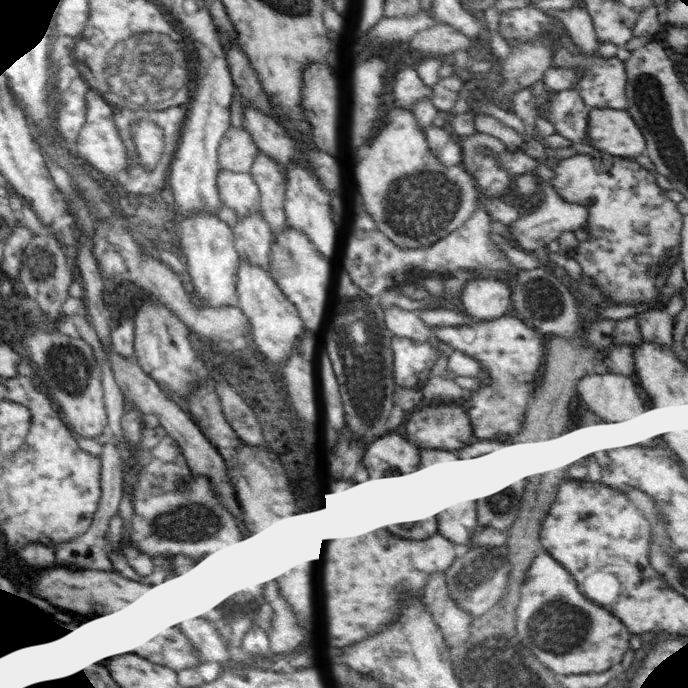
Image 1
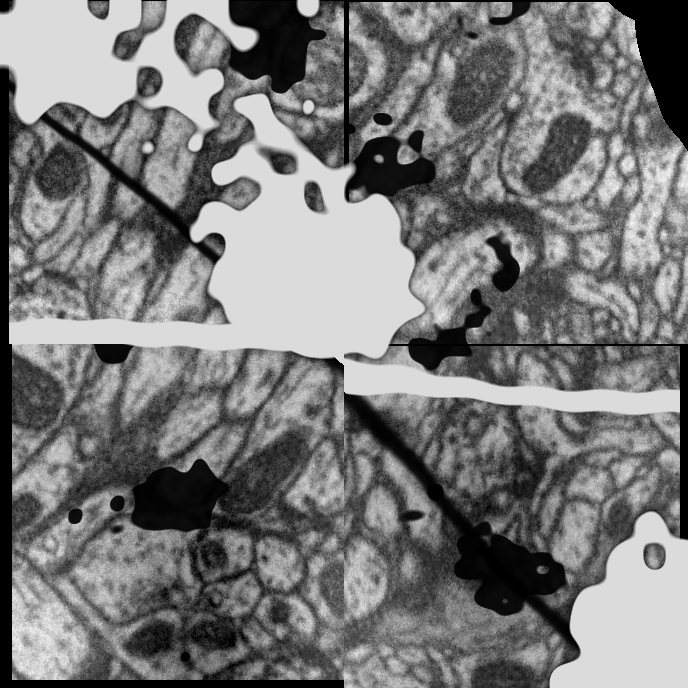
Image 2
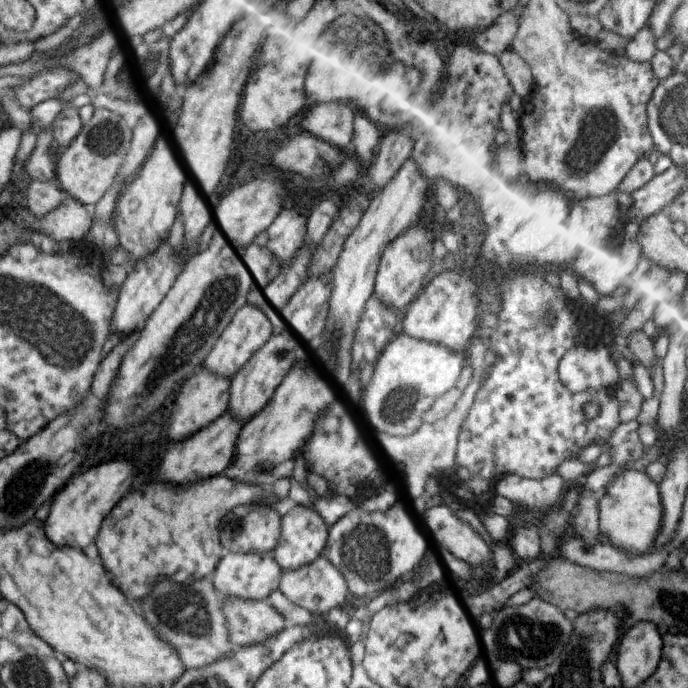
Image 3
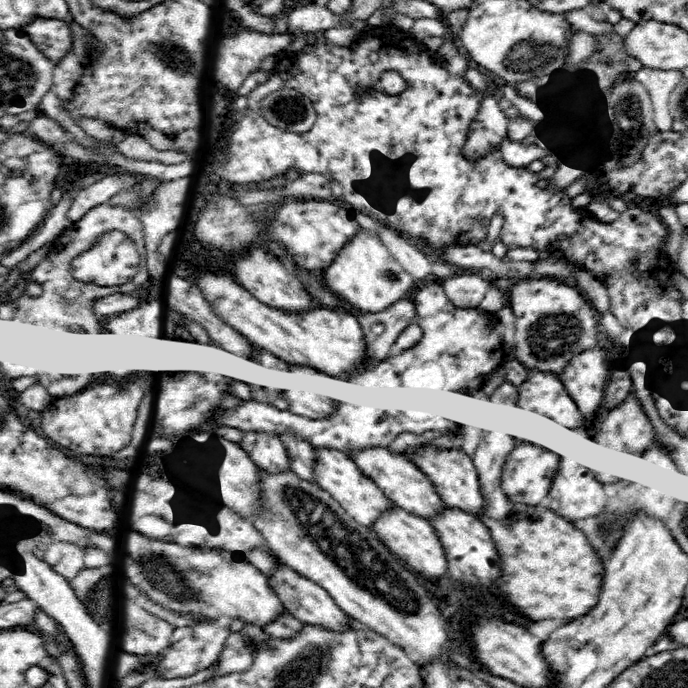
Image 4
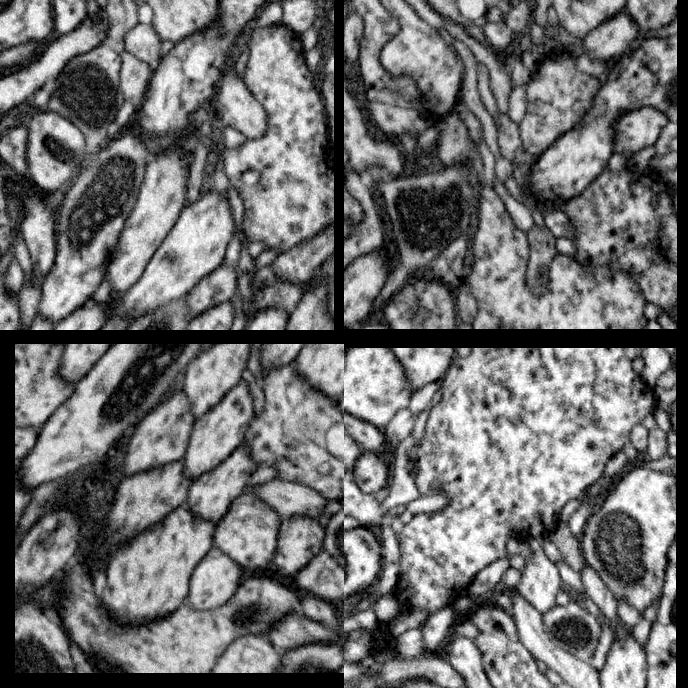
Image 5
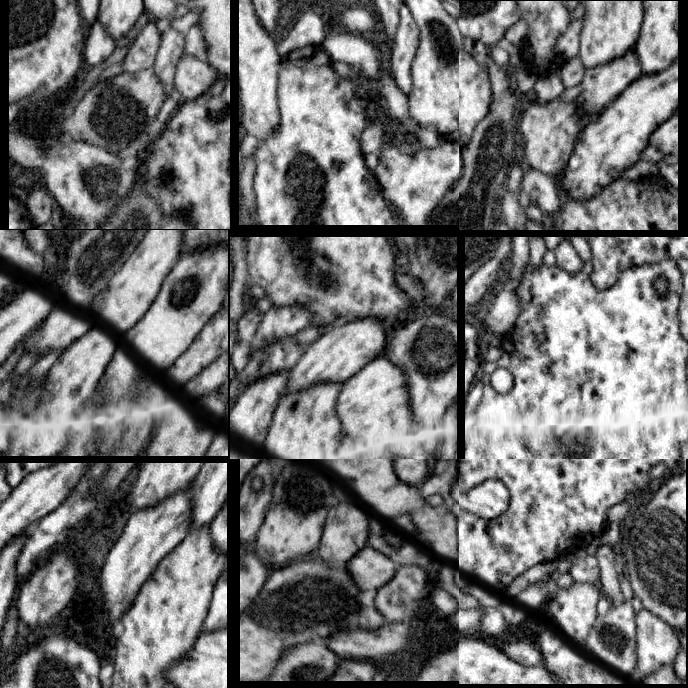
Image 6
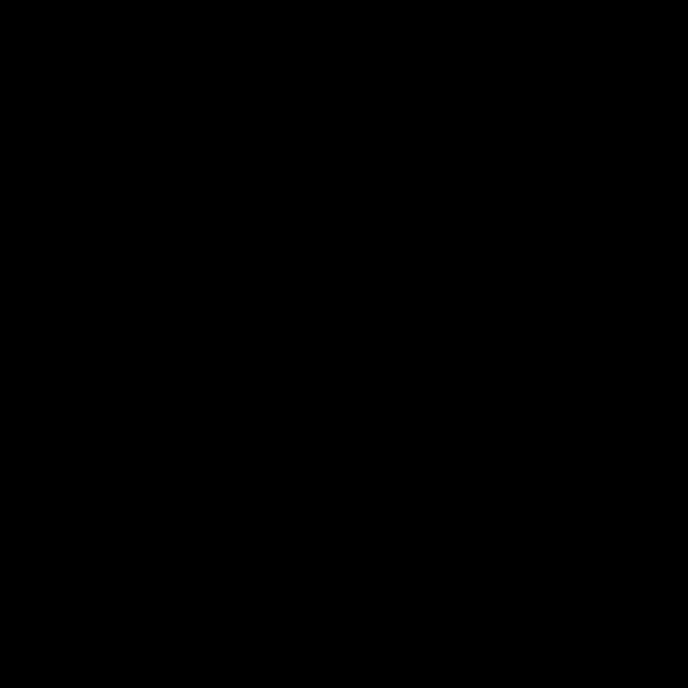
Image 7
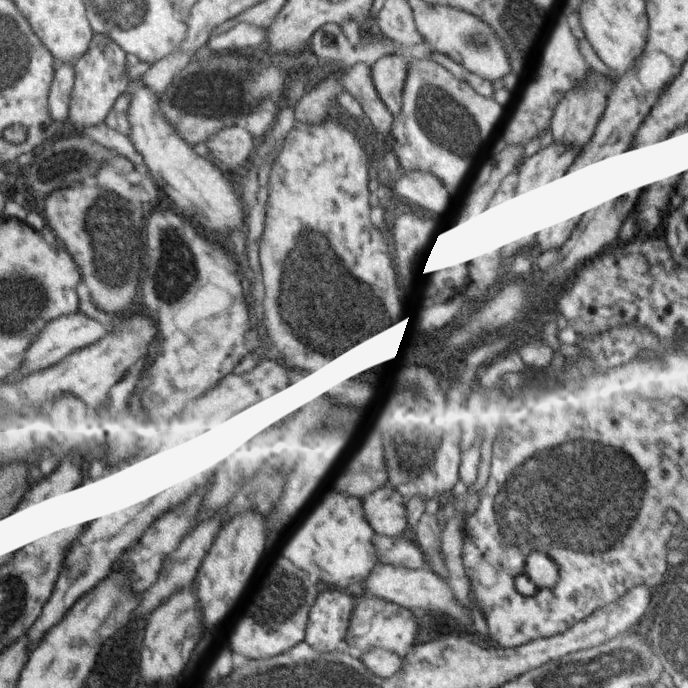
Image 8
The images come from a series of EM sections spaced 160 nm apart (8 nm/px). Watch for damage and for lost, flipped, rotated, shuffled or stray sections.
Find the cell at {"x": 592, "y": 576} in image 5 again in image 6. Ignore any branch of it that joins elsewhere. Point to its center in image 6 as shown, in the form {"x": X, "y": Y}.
{"x": 657, "y": 646}

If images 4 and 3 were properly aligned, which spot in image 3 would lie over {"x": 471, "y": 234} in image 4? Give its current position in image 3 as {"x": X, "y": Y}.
{"x": 434, "y": 491}

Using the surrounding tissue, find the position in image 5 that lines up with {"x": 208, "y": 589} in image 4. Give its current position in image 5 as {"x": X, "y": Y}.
{"x": 96, "y": 221}

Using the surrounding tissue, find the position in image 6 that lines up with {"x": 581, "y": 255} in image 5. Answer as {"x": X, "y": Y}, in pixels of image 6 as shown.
{"x": 614, "y": 277}

